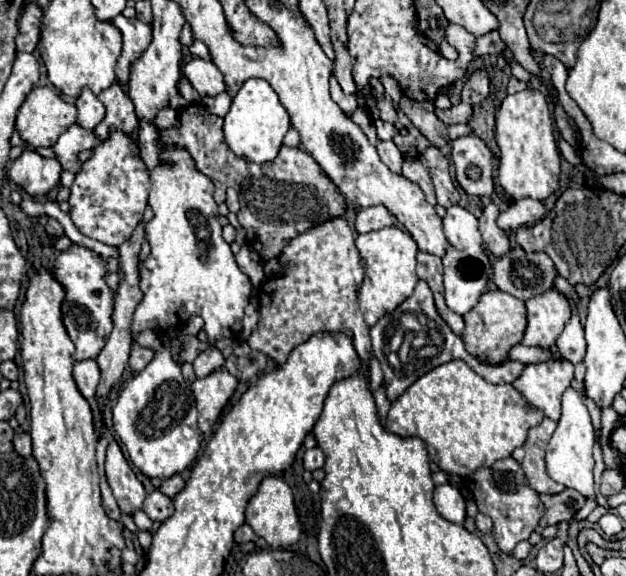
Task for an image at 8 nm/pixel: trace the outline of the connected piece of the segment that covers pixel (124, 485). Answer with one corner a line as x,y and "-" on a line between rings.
113,439
107,447
107,461
105,461
105,475
109,481
109,487
113,489
113,495
119,503
119,509
123,513
133,513
141,509
143,499
145,499
145,489
133,469
129,467
127,459
123,457
121,447

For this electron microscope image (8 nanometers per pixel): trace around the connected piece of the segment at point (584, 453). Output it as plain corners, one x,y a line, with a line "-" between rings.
567,387
567,391
563,393
563,413
561,413
561,419
559,419
559,425
557,425
553,437
549,439
547,453
545,453
547,473
557,483
579,491
587,499
595,497
595,483
593,483
593,463
595,461
593,461
593,455
591,455
595,439
599,443
601,431
593,429
589,411
587,411
581,395
573,387

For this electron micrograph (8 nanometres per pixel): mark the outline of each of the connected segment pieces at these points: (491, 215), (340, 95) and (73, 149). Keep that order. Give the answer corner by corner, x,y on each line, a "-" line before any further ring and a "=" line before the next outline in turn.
493,203
487,205
479,219
479,229
481,229
487,251
493,253
495,257
501,257
509,251
509,235
507,235
507,231
497,227
497,223
495,223
497,215
499,215
497,205
493,205
=
331,75
331,79
329,79
329,83
331,83
331,99
341,107
341,111
349,117
355,109
357,109
357,101
351,101
343,91
341,91
341,87
339,87
339,83
337,83
337,79
=
75,123
57,139
57,143
53,145
53,151
59,163
63,165
63,169
79,173
83,165
79,161
79,153
87,149
95,149
97,145
101,145
101,139
95,135
95,131
87,131

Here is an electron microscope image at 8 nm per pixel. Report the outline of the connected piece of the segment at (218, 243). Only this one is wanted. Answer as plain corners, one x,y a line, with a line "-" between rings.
159,139
157,151
159,163
155,165
155,169
149,171
151,175
149,205
155,211
155,217
147,223
147,241
151,245
151,255
141,265
143,303
135,311
133,335
137,337
143,329
165,329
167,309
169,315
173,315
173,305
183,303
185,315
199,313
203,317
209,341
217,341
223,337
239,337
243,309
247,307
251,295
251,281
243,271
239,271
231,247
221,237
221,223
217,221
217,203
213,201
213,181
201,171
197,171
195,161
187,149
171,147

